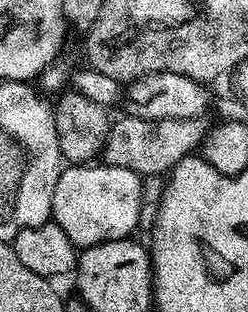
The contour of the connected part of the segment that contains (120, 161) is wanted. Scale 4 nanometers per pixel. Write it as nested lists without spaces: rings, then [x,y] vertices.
[[[123,115],[110,126],[100,150],[101,160],[112,167],[124,167],[139,175],[169,174],[174,166],[201,146],[208,128],[207,122],[204,122],[202,117],[149,121],[143,117]]]

